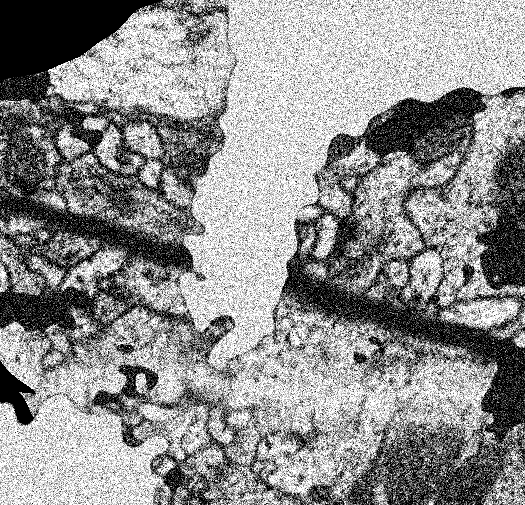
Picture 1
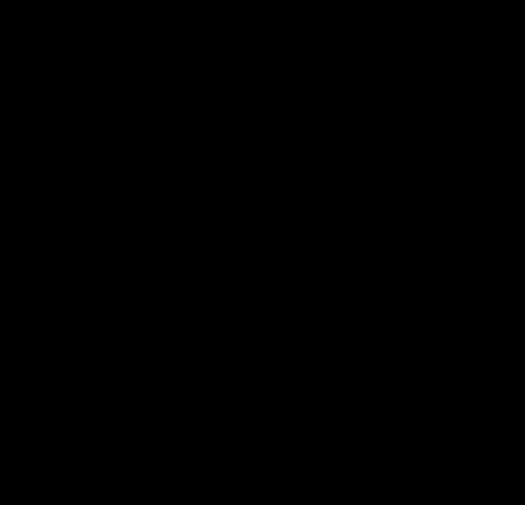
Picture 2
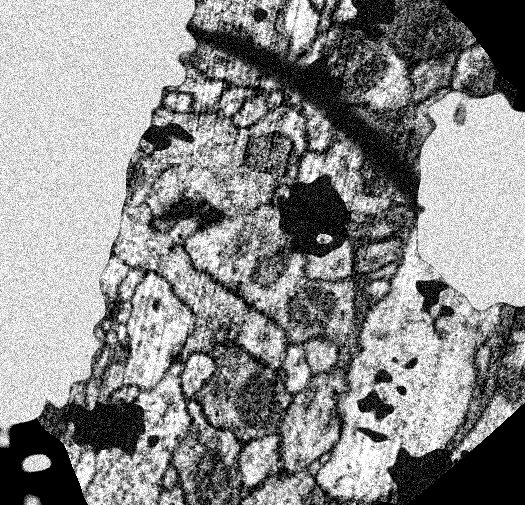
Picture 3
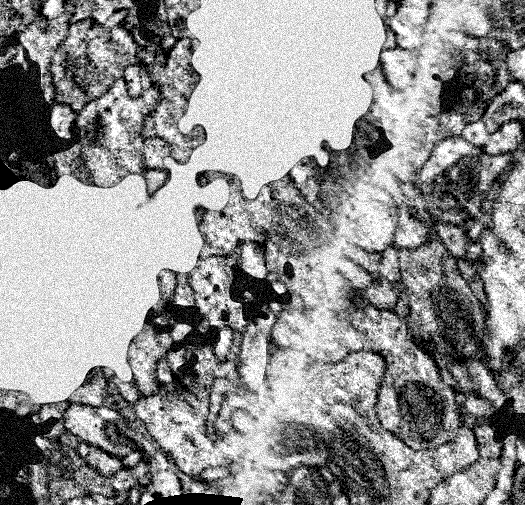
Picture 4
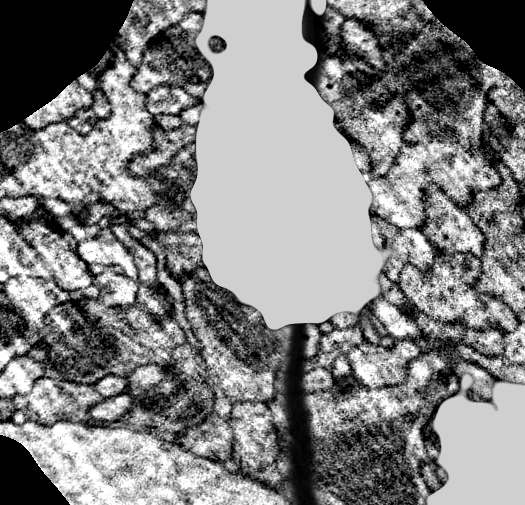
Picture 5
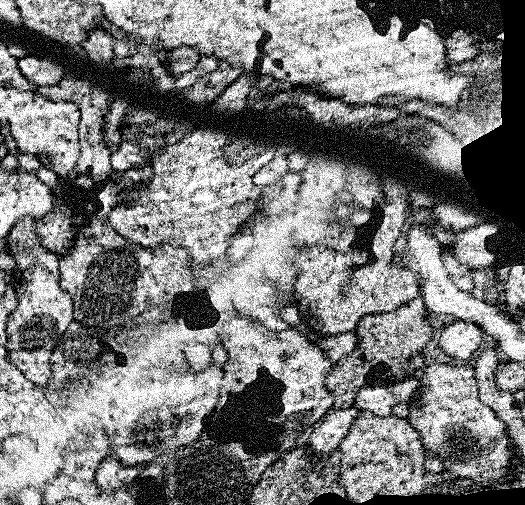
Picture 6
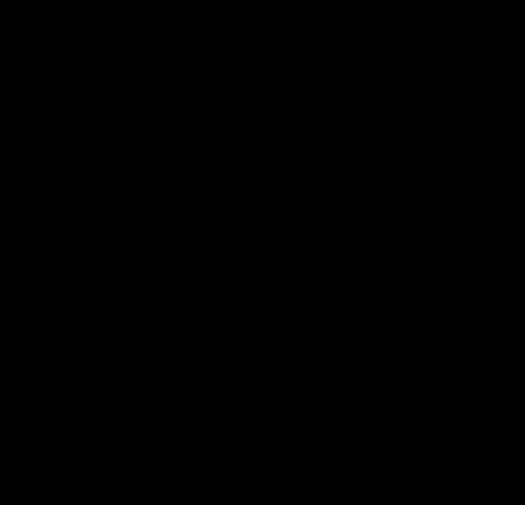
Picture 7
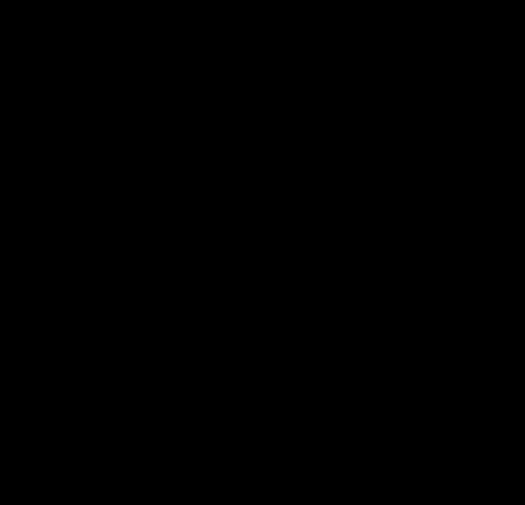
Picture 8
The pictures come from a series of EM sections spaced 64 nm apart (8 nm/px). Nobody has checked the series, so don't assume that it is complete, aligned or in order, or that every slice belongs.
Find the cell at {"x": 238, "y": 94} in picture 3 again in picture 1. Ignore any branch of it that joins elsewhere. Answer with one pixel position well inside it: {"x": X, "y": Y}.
{"x": 426, "y": 268}

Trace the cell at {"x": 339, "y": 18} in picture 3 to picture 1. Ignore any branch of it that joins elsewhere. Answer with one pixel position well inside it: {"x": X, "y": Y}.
{"x": 479, "y": 315}

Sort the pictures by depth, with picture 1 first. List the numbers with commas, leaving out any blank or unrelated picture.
1, 4, 5, 6, 3

